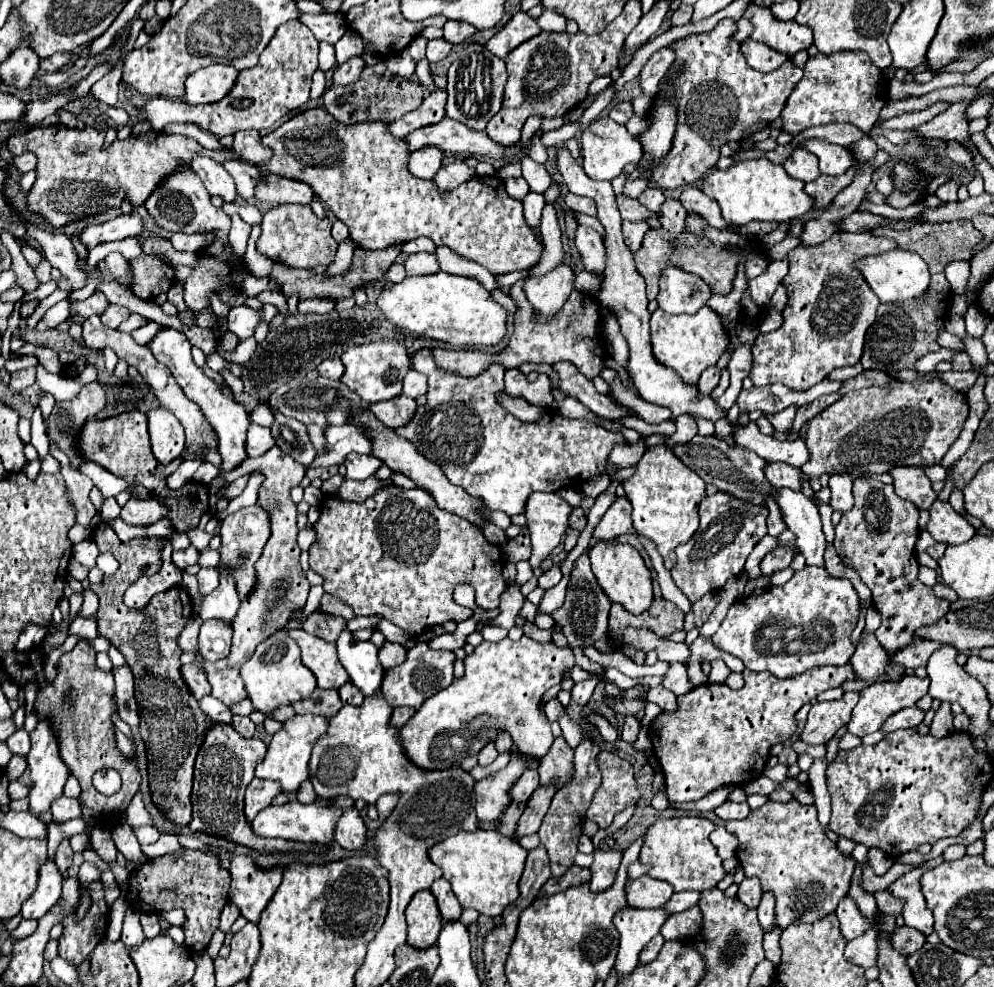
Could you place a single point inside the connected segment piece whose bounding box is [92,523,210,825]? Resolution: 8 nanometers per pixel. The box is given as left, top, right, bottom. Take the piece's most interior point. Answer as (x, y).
(171, 723)

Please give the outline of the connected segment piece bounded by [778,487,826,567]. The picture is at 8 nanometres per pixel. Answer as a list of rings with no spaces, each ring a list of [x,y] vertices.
[[[790,487],[778,489],[778,507],[782,511],[784,523],[796,535],[796,545],[806,557],[806,563],[822,567],[826,539],[818,507],[804,493]]]

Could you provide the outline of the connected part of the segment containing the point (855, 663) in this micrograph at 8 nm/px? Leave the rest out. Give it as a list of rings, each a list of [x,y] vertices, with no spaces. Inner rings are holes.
[[[864,637],[860,639],[854,655],[852,655],[852,667],[856,673],[856,679],[860,681],[874,681],[886,675],[886,667],[890,663],[890,655],[876,643],[876,639]]]

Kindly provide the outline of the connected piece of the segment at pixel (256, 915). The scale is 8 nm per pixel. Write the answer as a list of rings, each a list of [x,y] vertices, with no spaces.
[[[210,845],[220,855],[230,857],[230,873],[232,873],[232,887],[230,899],[240,907],[240,913],[248,919],[258,923],[262,909],[272,899],[274,891],[282,881],[282,867],[262,869],[250,855],[238,855],[224,847]]]

